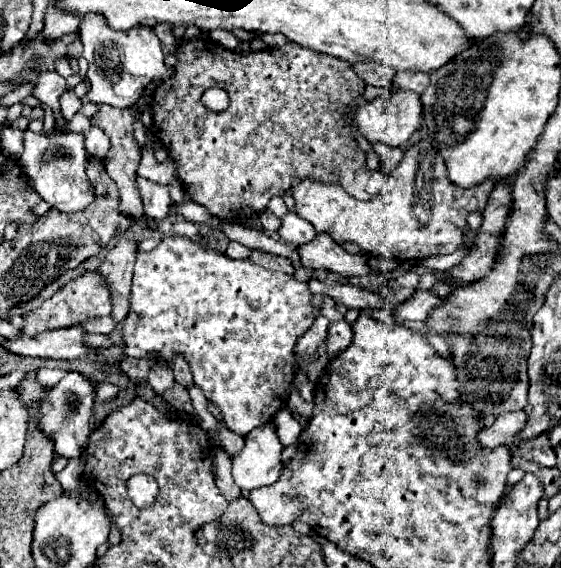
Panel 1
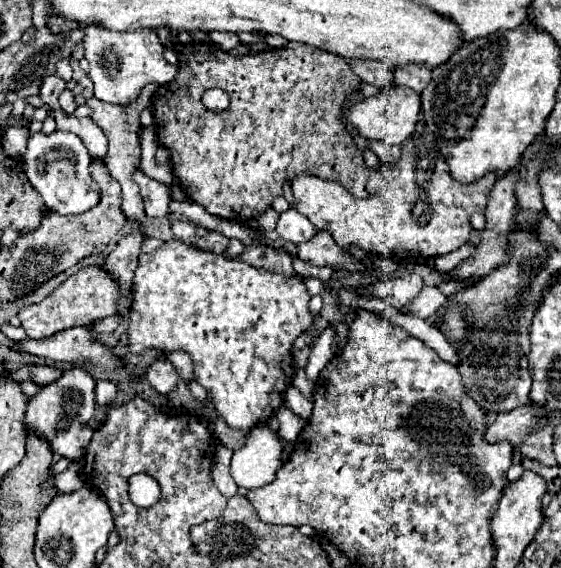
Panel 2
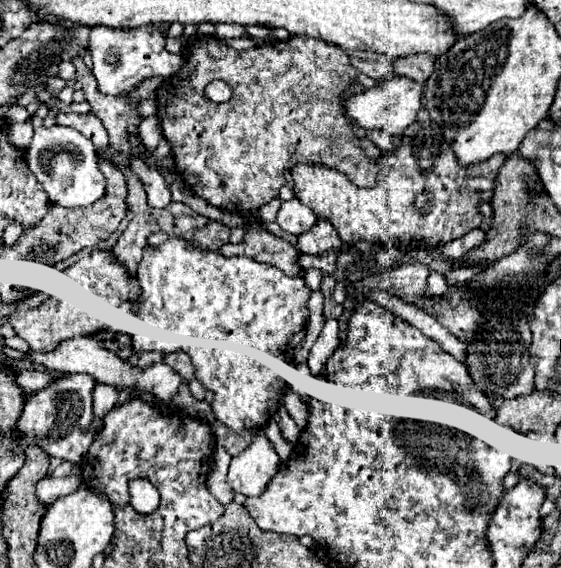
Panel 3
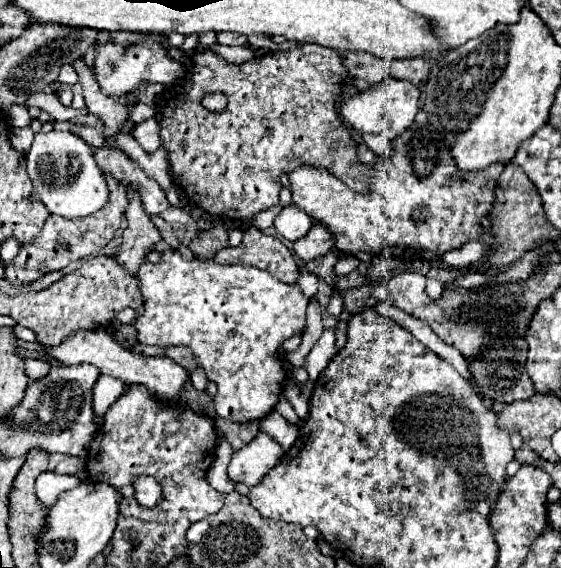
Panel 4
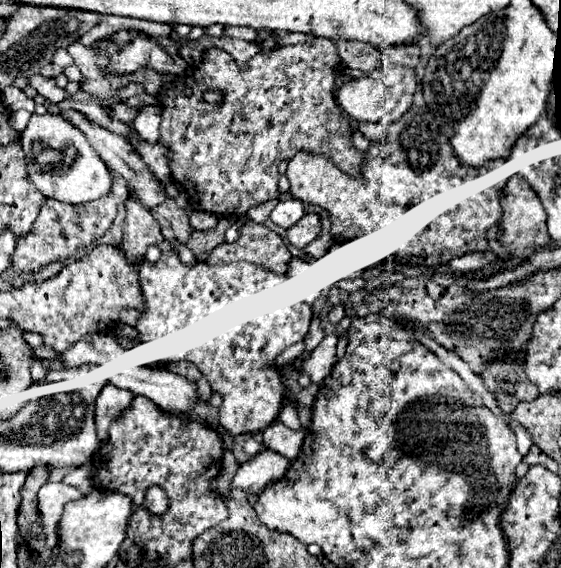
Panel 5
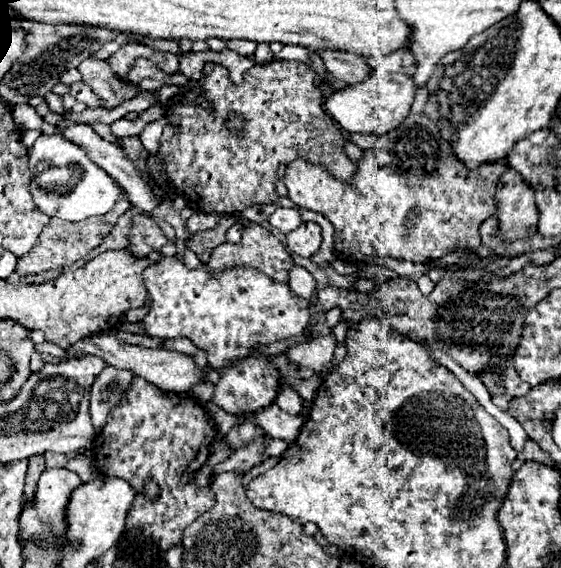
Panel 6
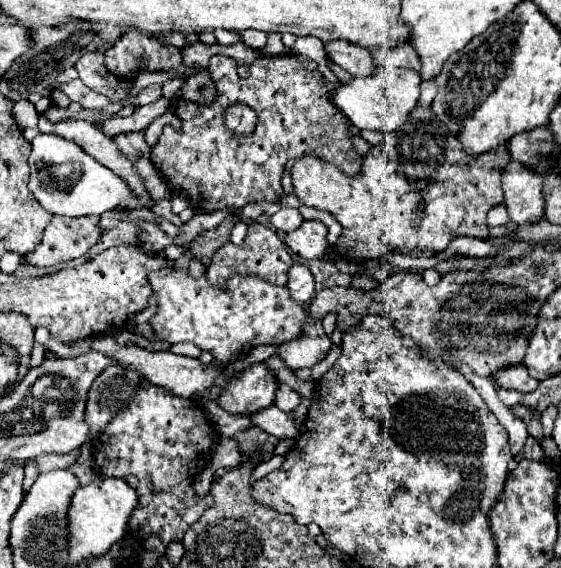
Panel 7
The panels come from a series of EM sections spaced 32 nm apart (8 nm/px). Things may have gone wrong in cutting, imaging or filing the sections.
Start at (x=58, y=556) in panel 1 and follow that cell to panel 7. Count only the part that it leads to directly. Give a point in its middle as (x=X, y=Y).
(x=99, y=513)

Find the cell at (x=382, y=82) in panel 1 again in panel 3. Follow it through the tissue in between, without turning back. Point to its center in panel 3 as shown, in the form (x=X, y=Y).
(x=377, y=66)

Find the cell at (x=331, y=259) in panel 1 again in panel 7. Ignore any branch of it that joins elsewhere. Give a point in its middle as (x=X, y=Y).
(x=310, y=242)

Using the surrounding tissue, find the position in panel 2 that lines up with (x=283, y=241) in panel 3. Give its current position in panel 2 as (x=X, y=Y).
(x=281, y=248)

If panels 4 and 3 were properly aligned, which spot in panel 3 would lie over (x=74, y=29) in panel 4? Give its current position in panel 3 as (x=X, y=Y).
(x=75, y=27)

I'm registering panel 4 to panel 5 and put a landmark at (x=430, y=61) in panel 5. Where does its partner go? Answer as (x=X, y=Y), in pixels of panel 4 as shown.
(x=434, y=72)

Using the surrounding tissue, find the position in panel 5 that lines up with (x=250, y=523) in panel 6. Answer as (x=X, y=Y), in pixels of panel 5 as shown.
(x=259, y=537)

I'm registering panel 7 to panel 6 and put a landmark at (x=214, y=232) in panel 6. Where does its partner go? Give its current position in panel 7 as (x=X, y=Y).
(x=216, y=233)

